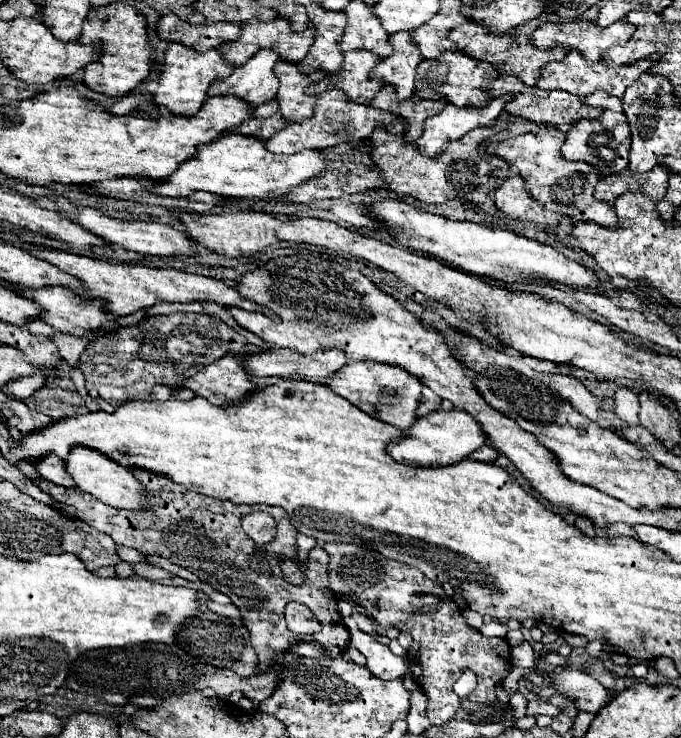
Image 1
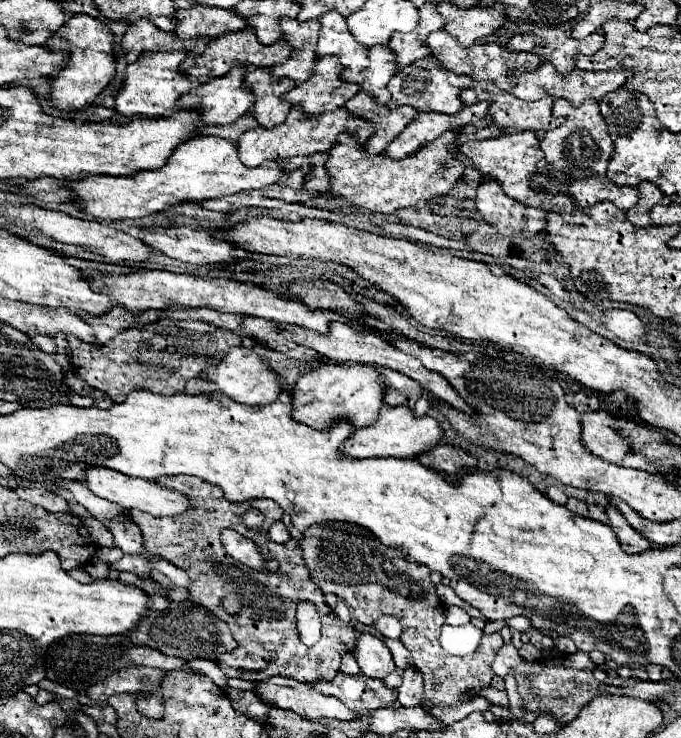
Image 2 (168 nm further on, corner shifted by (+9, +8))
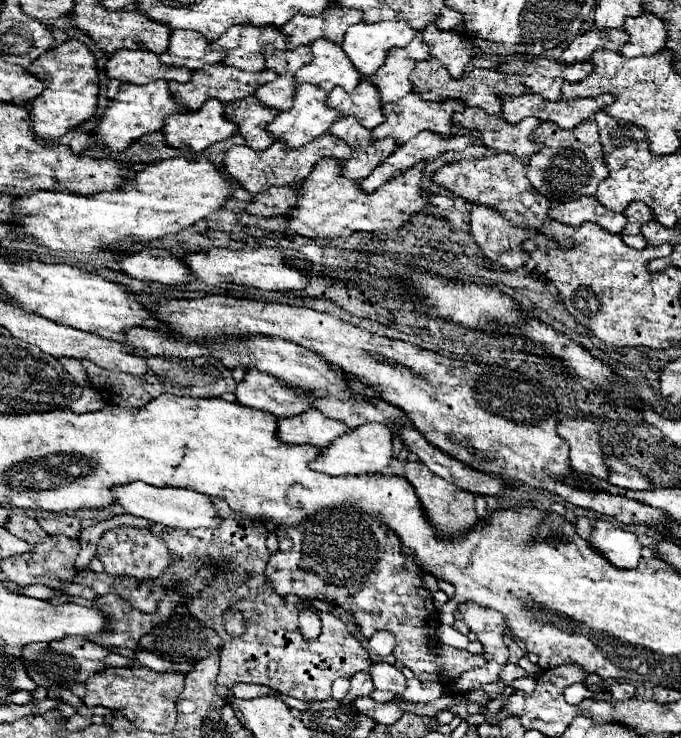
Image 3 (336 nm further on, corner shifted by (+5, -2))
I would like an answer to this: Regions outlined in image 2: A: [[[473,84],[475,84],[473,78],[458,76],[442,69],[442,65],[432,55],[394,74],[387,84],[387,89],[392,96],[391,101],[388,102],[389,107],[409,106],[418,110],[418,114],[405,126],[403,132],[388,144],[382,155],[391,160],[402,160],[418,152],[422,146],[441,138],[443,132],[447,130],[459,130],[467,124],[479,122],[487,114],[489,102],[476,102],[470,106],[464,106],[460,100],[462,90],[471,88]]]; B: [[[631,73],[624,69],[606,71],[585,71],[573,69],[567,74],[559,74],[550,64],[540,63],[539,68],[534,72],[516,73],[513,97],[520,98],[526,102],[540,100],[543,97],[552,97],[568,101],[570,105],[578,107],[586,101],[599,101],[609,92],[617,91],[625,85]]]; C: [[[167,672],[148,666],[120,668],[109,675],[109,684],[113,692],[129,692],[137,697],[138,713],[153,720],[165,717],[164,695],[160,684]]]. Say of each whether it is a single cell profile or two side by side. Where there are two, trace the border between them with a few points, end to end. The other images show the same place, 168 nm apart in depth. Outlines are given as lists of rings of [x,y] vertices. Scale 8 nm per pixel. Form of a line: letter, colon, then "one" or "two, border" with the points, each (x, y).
A: two, border (464, 106), (452, 114), (424, 111), (418, 113)
B: one
C: one

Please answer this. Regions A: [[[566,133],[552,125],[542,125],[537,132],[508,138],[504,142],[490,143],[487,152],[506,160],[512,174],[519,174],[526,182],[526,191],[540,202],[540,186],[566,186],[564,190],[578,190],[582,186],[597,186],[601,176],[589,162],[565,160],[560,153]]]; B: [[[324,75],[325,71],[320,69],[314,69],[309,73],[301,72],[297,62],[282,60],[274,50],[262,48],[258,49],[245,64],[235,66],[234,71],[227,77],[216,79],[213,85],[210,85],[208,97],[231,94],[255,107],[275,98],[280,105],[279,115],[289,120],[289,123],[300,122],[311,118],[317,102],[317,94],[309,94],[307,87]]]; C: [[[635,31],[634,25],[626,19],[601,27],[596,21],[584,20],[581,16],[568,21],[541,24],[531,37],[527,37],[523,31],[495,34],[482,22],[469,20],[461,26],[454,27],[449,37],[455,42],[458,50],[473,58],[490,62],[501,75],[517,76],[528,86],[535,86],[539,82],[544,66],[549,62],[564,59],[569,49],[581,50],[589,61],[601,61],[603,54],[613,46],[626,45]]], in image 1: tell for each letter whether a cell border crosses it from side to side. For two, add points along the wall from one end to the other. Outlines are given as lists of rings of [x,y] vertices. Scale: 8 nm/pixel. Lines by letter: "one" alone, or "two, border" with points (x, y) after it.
A: one
B: two, border (280, 60), (273, 66), (273, 73), (279, 82), (275, 95), (276, 98)
C: two, border (530, 37), (530, 40), (539, 48), (549, 48), (559, 43), (565, 44), (569, 48)

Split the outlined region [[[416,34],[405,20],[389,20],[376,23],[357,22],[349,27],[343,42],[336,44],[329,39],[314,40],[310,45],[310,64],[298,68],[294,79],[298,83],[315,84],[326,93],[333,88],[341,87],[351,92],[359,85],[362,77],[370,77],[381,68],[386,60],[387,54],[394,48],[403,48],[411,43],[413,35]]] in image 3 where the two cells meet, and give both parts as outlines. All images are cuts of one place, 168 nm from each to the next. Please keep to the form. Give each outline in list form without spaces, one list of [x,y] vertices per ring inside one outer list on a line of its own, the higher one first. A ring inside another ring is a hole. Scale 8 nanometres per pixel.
[[[405,20],[361,21],[345,32],[341,47],[362,77],[369,78],[381,68],[392,49],[409,45],[414,34],[416,30]]]
[[[329,39],[314,40],[310,45],[310,64],[298,68],[294,79],[298,83],[315,84],[326,93],[341,87],[351,92],[359,85],[362,74],[354,68],[341,44]]]

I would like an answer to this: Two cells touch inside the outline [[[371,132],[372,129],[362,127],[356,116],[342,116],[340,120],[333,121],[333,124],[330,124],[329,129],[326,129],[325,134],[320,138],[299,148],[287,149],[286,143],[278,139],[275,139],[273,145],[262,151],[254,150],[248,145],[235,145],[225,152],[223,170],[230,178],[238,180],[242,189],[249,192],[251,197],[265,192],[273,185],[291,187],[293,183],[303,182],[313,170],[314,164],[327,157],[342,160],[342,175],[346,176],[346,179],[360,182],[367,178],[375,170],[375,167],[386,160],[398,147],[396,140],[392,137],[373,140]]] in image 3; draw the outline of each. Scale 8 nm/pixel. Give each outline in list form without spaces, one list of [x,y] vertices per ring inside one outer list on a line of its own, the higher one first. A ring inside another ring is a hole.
[[[352,115],[342,116],[340,120],[333,121],[326,131],[328,135],[344,140],[352,149],[353,154],[342,161],[341,173],[346,176],[346,179],[356,180],[356,182],[367,178],[375,167],[386,160],[398,147],[392,137],[373,140],[372,129],[362,127],[356,116]]]
[[[325,131],[325,134],[321,135],[320,138],[294,149],[287,149],[286,143],[278,139],[275,139],[273,145],[262,151],[254,150],[248,145],[235,145],[225,152],[223,170],[226,171],[230,178],[238,180],[242,189],[249,192],[250,196],[253,197],[265,192],[267,188],[273,187],[273,185],[288,185],[291,187],[293,183],[303,182],[318,160],[332,157],[345,161],[352,154],[352,149],[346,145],[344,140],[328,135],[327,131]]]

